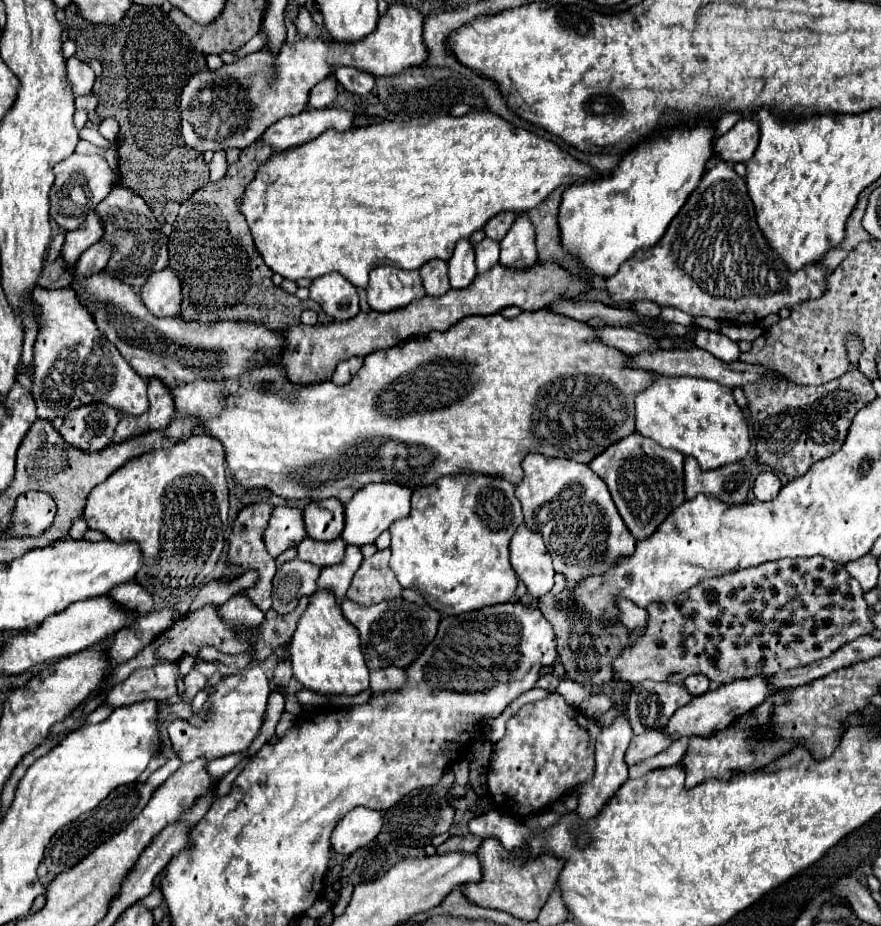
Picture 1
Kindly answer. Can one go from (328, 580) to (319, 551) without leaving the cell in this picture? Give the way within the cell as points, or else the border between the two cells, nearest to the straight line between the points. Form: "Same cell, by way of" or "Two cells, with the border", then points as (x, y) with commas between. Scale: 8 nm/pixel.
Two cells, with the border (321, 569), (324, 568), (324, 566), (331, 566), (334, 564), (338, 564), (338, 562), (341, 562), (343, 560), (344, 552), (347, 545)

